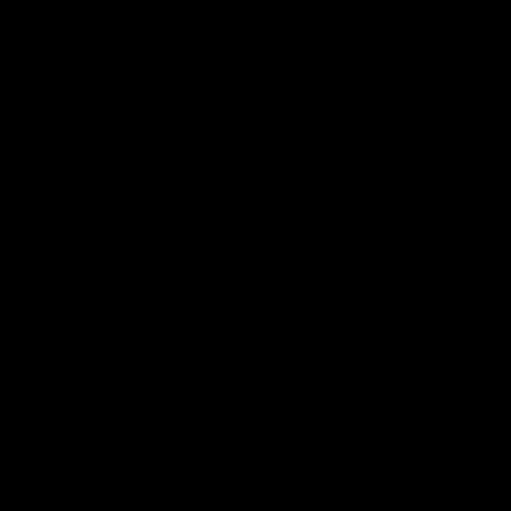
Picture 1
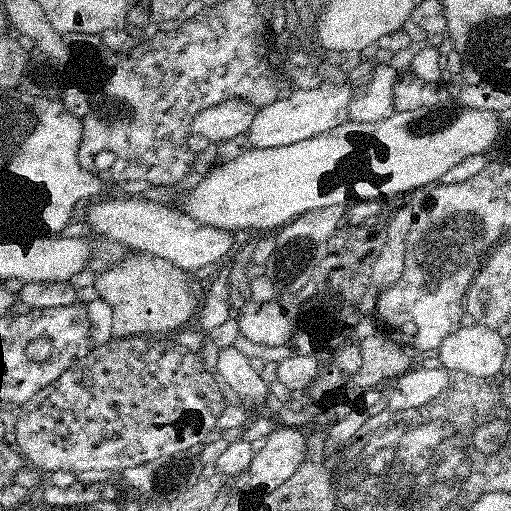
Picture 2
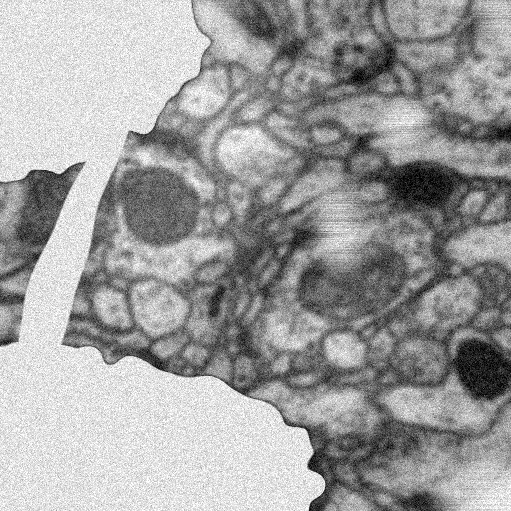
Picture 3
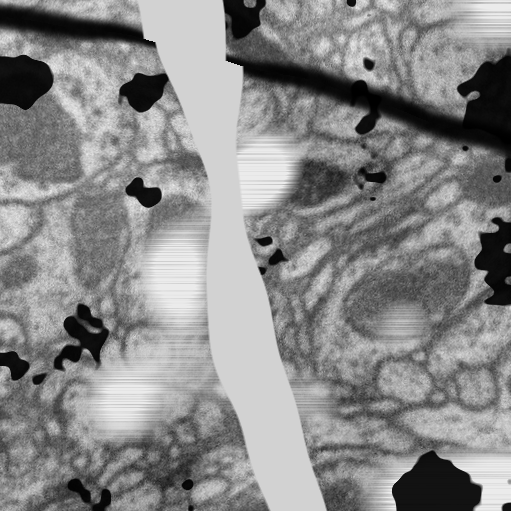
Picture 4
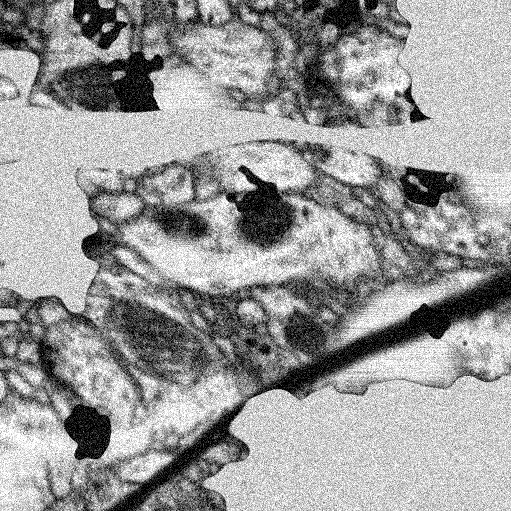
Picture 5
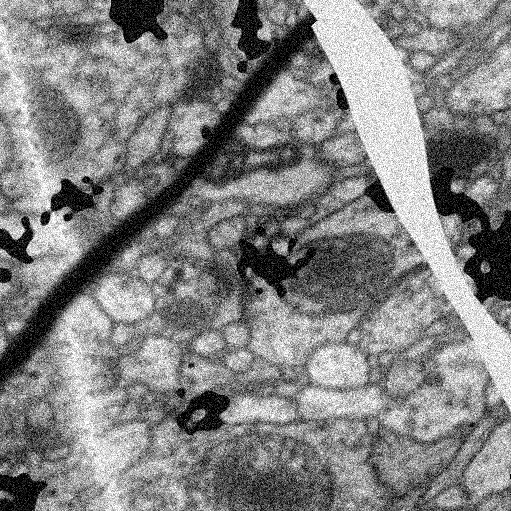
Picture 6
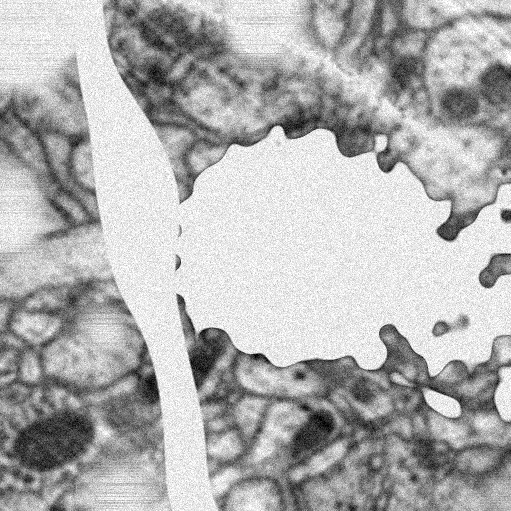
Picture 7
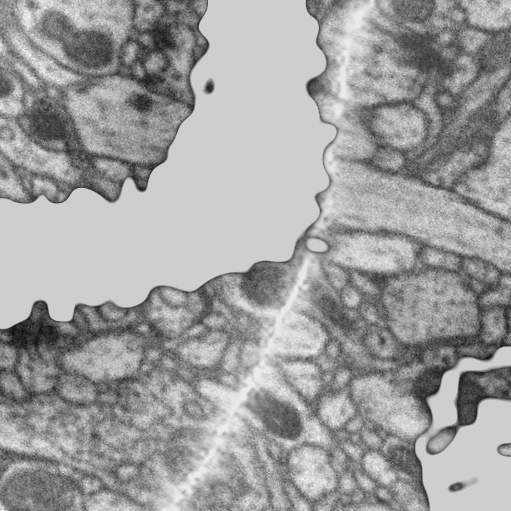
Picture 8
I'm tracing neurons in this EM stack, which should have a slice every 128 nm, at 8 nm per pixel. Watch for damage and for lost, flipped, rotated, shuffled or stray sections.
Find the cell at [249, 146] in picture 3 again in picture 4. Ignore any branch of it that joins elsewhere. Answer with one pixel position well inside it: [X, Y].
[317, 176]

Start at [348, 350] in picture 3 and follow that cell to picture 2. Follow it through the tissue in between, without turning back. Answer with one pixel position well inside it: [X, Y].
[480, 352]

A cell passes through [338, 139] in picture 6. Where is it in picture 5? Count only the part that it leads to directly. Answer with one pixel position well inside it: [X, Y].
[119, 209]

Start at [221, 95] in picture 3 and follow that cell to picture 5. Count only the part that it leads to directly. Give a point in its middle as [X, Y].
[346, 160]

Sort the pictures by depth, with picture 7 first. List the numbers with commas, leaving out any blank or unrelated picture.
7, 8, 2, 5, 6, 4, 3

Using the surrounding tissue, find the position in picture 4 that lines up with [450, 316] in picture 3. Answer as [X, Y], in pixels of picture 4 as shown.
[499, 334]

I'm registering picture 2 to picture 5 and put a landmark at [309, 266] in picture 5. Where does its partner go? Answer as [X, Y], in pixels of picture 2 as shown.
[284, 200]

